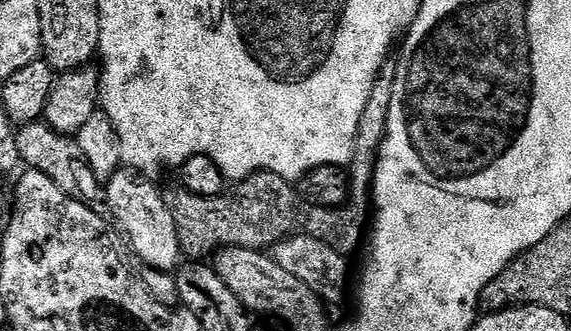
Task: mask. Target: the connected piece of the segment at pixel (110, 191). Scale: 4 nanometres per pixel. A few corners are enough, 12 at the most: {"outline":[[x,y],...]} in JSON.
{"outline":[[119,169],[106,207],[139,264],[173,272],[176,221],[151,176]]}

